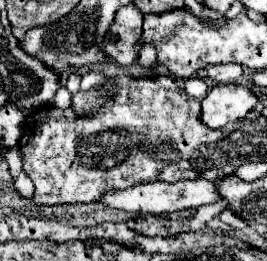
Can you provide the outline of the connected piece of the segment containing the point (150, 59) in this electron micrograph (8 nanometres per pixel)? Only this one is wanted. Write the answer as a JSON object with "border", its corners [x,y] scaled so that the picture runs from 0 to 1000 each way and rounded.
{"border":[[[543,169],[524,199],[524,245],[539,261],[577,261],[588,253],[584,184],[569,169]]]}

